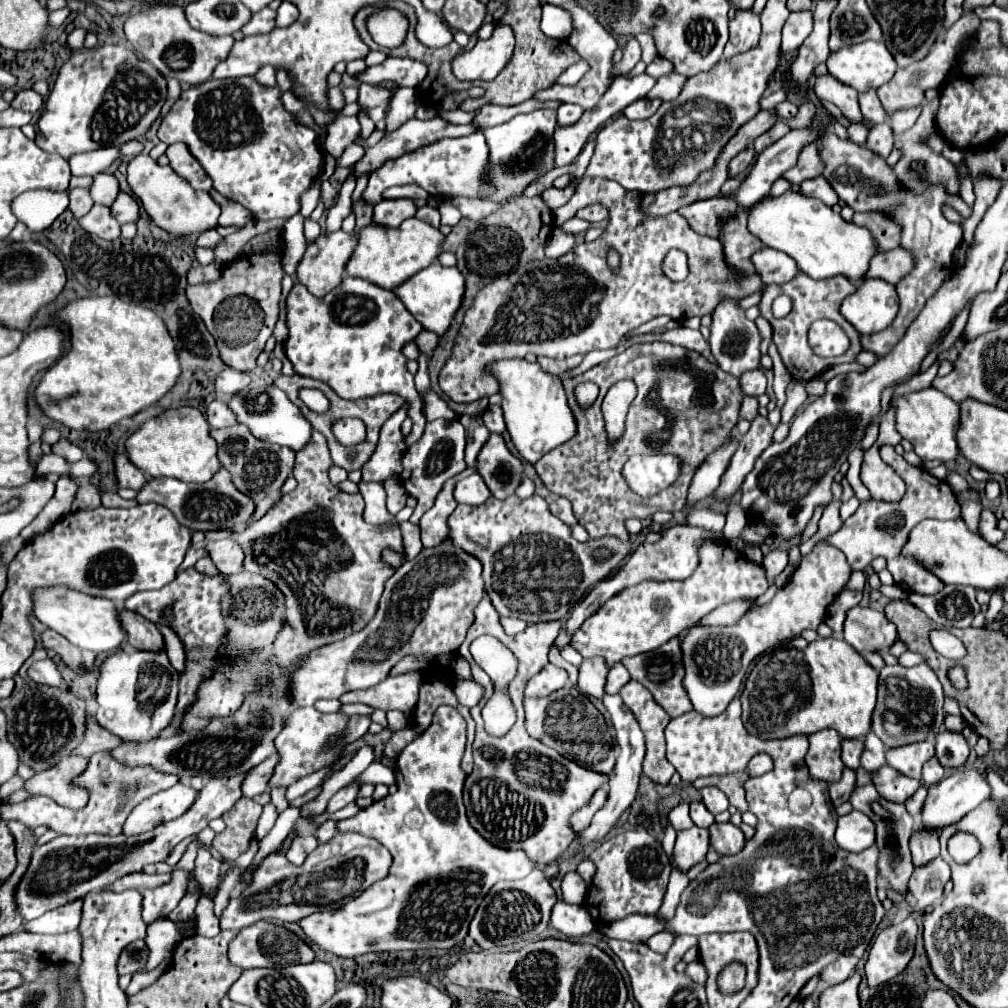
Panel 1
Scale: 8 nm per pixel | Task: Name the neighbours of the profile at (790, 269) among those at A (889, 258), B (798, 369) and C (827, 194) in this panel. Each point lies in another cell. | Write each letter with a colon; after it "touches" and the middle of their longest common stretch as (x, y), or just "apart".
A: apart
B: touches (784, 282)
C: apart

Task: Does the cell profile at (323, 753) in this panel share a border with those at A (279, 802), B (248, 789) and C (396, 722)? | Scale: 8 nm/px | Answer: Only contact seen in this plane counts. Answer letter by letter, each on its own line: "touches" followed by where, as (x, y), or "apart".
A: touches (277, 787)
B: touches (271, 774)
C: apart

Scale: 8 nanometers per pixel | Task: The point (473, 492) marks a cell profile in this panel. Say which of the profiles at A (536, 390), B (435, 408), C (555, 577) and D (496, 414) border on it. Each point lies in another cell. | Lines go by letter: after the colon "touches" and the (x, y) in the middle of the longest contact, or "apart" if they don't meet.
A: apart
B: apart
C: touches (472, 504)
D: apart

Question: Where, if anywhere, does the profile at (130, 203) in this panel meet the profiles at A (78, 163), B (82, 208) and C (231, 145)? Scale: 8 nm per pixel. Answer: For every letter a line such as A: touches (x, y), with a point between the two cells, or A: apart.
A: apart
B: apart
C: apart

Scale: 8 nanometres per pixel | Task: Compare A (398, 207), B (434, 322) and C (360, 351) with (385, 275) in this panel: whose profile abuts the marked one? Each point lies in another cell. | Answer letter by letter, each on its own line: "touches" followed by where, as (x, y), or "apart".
A: touches (391, 227)
B: touches (415, 274)
C: touches (371, 282)

